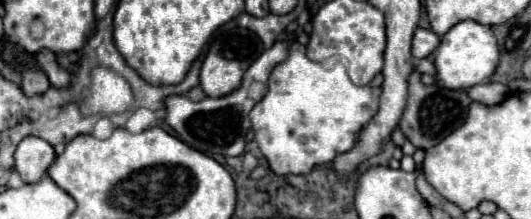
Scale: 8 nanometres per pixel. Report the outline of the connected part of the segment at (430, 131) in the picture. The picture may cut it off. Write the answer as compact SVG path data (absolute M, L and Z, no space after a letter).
M412 72L410 80L410 94L408 94L408 106L404 110L404 116L400 120L400 130L404 132L404 136L422 150L428 150L432 146L436 146L438 142L442 142L452 130L456 130L458 126L464 124L464 118L468 116L468 106L472 104L470 96L466 94L466 90L446 90L440 92L440 88L434 86L426 86L420 80L420 72Z

